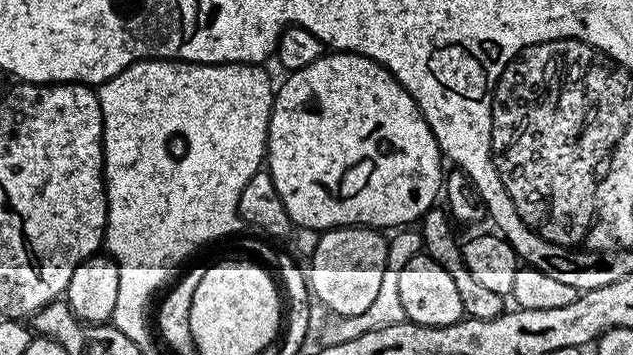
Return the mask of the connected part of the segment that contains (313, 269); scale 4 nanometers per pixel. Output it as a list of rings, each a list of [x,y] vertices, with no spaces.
[[[341,226],[324,230],[309,256],[307,283],[314,295],[334,316],[350,317],[361,315],[376,298],[386,269],[389,243],[378,230],[368,226]]]

